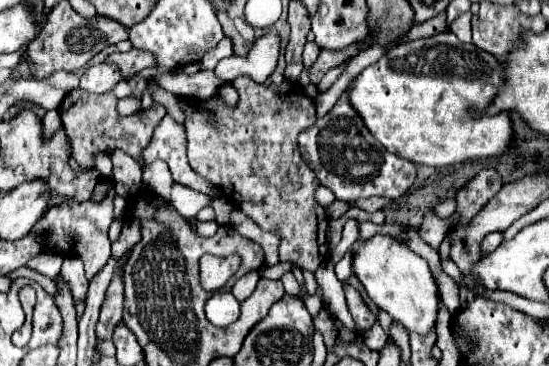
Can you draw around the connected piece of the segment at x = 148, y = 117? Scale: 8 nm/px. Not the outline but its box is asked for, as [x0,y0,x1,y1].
[59,87,165,169]

